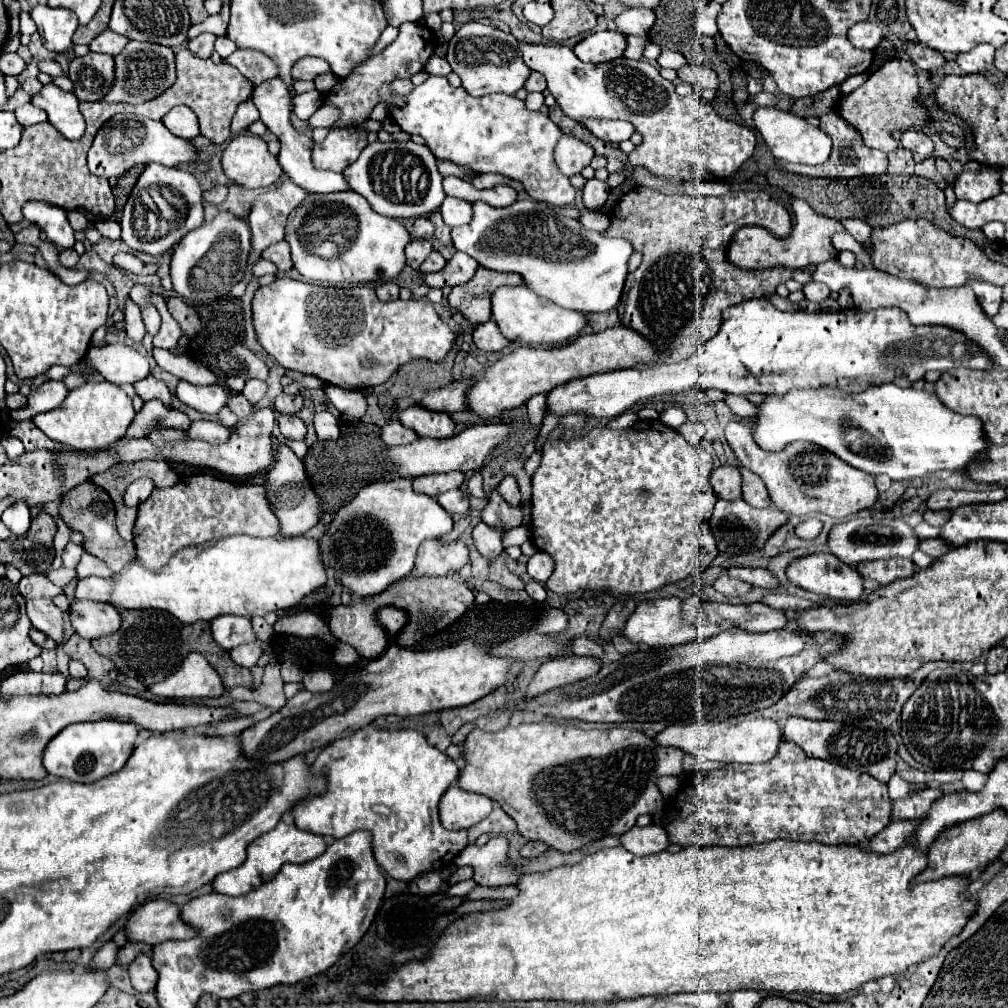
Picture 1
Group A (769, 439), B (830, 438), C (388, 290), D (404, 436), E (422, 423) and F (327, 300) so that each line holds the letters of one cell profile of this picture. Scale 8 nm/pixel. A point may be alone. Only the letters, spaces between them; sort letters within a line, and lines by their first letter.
A B
C
D
E
F

